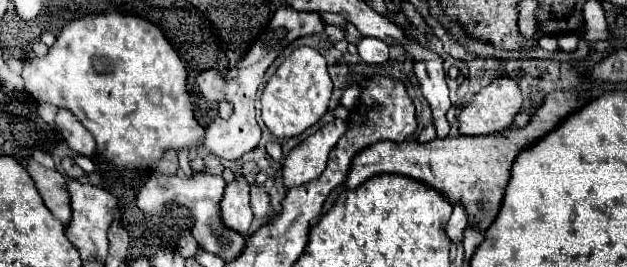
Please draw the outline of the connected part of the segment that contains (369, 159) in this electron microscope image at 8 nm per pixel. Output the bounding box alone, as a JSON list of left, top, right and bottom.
[344,89,580,231]

